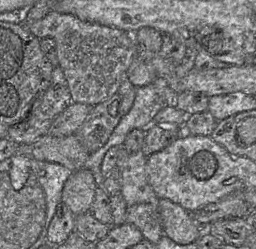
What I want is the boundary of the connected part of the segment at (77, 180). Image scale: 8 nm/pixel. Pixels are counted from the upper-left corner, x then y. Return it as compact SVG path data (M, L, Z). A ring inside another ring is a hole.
M85 168L73 171L66 180L61 202L78 216L90 212L97 185L93 173Z

